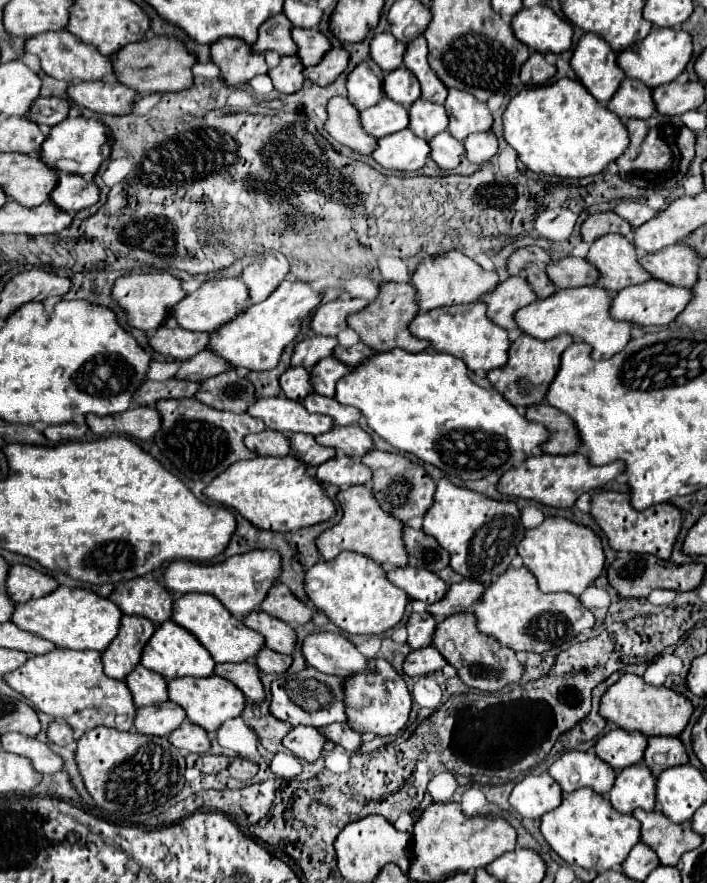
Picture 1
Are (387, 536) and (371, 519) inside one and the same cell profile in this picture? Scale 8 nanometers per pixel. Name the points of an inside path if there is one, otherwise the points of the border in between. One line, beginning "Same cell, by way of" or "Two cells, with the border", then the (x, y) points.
Same cell, by way of (372, 525)

